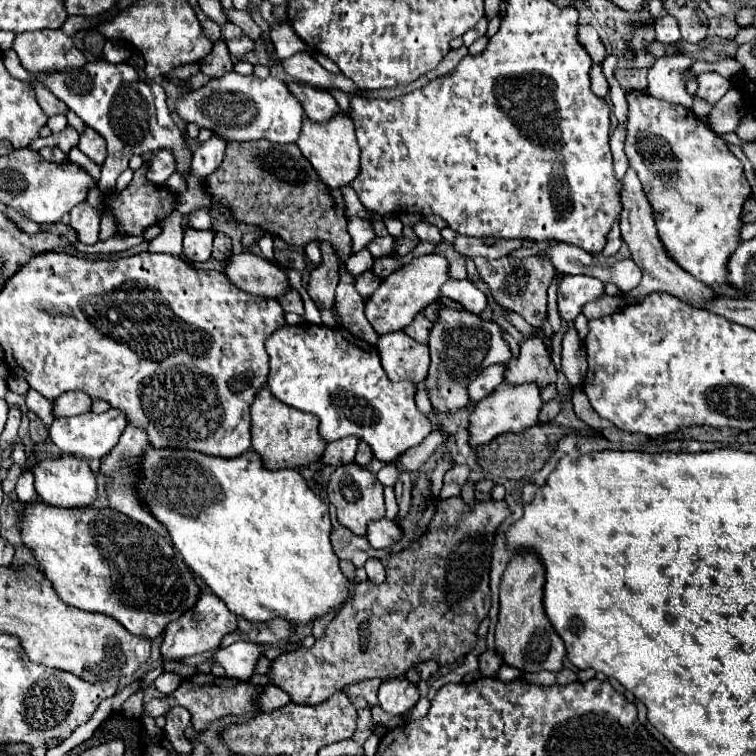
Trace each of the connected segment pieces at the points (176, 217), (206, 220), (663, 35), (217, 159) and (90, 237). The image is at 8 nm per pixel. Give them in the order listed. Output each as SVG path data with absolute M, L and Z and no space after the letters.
M174 211L172 217L160 221L162 227L162 235L152 239L148 245L150 253L170 253L178 259L184 259L182 255L182 244L184 230L182 228L182 213Z
M198 209L196 213L188 213L186 219L188 219L188 227L194 227L194 229L208 229L208 231L212 231L212 225L214 225L212 215L210 215L210 213L204 213L204 209Z
M664 15L662 19L656 19L656 39L660 43L674 43L680 39L680 29L678 21L672 19L670 15Z
M212 135L206 143L202 143L192 157L192 173L196 173L196 177L206 177L212 171L216 171L216 167L220 167L222 159L226 153L226 141L222 137Z
M82 201L70 213L70 227L78 233L78 239L86 245L94 245L100 235L100 213L90 207L88 201Z

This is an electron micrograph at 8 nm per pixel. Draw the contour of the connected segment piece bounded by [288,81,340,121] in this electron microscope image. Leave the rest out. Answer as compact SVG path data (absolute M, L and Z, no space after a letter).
M290 81L288 89L300 101L300 105L304 105L304 111L310 121L328 121L334 113L340 111L326 89L314 89L298 81Z

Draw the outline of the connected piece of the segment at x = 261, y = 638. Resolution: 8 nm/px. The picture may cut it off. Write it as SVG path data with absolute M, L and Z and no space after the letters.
M272 619L270 623L246 623L242 621L240 627L236 629L236 633L224 637L222 647L232 645L234 641L250 641L250 643L286 643L290 633L292 633L292 625L286 623L284 619Z

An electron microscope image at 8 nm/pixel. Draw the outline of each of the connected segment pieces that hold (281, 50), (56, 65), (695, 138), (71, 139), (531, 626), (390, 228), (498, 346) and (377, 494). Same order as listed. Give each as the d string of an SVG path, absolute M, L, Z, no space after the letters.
M280 23L280 25L270 25L270 39L278 51L278 57L284 61L288 57L292 57L298 51L308 49L306 43L296 37L296 33L292 31L292 27L288 23Z
M42 29L40 33L20 33L12 49L30 73L60 73L86 63L84 53L62 31Z
M630 91L624 151L654 209L668 257L708 287L728 283L728 261L740 245L742 207L752 189L740 159L700 117L682 105Z
M68 125L64 131L60 133L52 133L52 135L42 138L39 137L30 143L29 148L39 151L44 147L60 147L64 153L68 153L76 143L79 142L80 135L72 125Z
M518 553L508 563L500 581L500 613L496 625L496 651L502 663L518 667L522 673L560 671L564 665L566 647L550 625L542 607L544 567L536 555Z
M386 215L383 221L389 234L392 232L395 238L402 236L403 224L396 216Z
M458 309L440 311L440 319L434 325L428 341L432 363L424 385L436 413L452 415L472 405L472 399L468 397L468 385L476 379L480 369L486 369L488 365L494 363L506 363L512 357L510 345L504 341L502 335L504 335L504 327L500 327L496 321L484 321L478 315Z
M350 463L350 465L342 465L338 467L332 477L330 477L330 483L328 483L328 501L336 507L338 511L338 521L340 525L348 527L352 533L356 535L366 535L366 527L368 527L368 521L374 521L374 519L382 519L386 509L384 509L384 495L382 495L382 483L376 479L374 473L362 469L360 465L356 463Z

